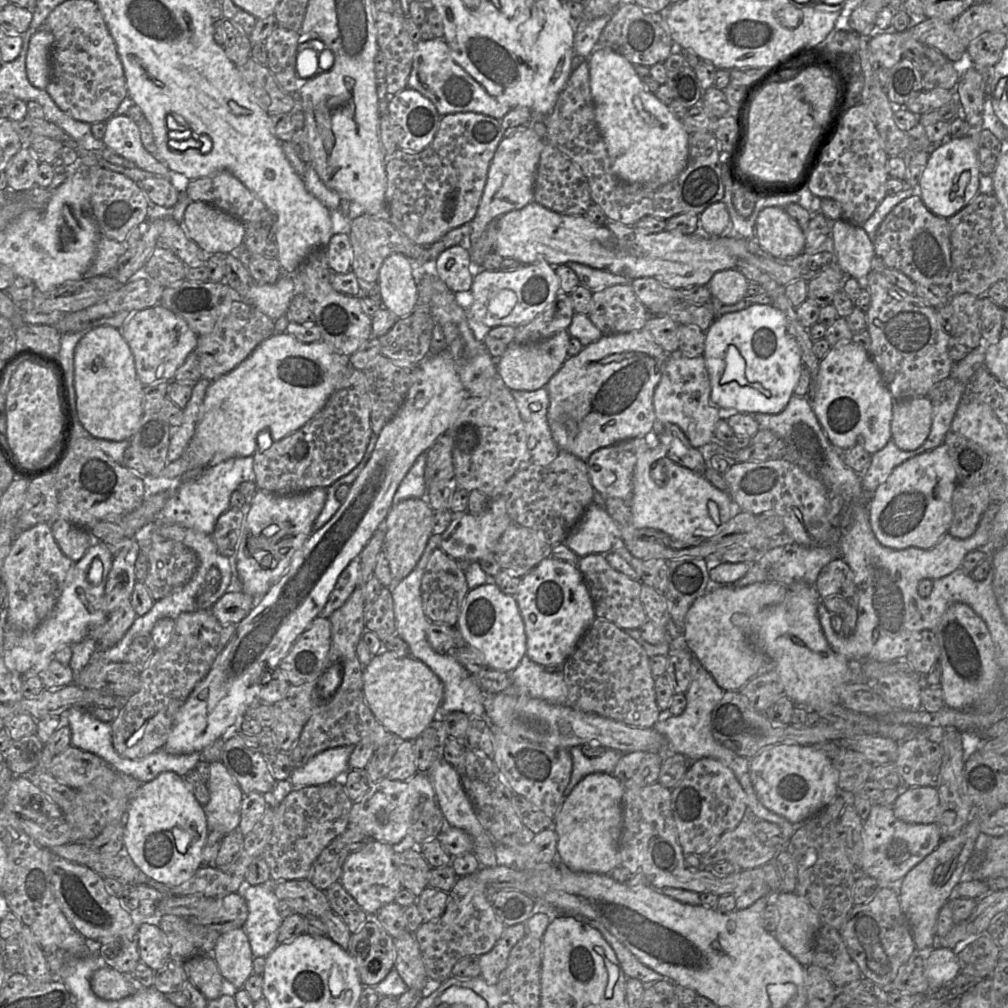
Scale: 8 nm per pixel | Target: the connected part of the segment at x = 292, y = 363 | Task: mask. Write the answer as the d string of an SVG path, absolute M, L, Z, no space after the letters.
M286 331L274 333L232 371L210 383L192 439L181 457L166 465L160 478L180 479L184 473L193 469L213 466L230 458L253 456L258 450L257 436L263 430L269 431L273 441L292 434L324 407L351 367L349 356L336 353L322 340L303 343Z

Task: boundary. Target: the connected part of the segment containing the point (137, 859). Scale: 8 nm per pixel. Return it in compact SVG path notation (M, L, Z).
M168 771L142 783L129 802L122 824L125 850L136 866L155 881L178 886L203 865L202 852L209 835L207 818L184 777Z

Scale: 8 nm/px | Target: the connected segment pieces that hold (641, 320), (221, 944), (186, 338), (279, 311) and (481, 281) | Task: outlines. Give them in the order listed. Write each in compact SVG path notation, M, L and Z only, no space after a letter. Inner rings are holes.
M630 283L594 290L587 316L603 335L641 330L651 317Z
M243 928L222 933L213 951L223 977L236 989L244 989L246 980L254 973L252 948Z
M160 303L134 312L118 329L130 347L138 378L144 386L173 381L176 371L195 350L199 337L184 319Z
M283 273L273 284L252 283L244 299L275 321L285 316L294 296L294 281L290 274Z
M536 262L524 265L513 271L477 269L469 290L468 315L485 328L495 328L497 326L512 326L516 328L530 322L541 314L560 292L560 279L555 271L557 266L550 265L547 262Z

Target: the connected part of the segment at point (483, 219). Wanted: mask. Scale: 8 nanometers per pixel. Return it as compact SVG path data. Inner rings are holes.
M532 128L501 139L488 168L487 180L476 215L470 222L471 243L479 239L490 222L533 201L536 171L543 147L543 141Z

